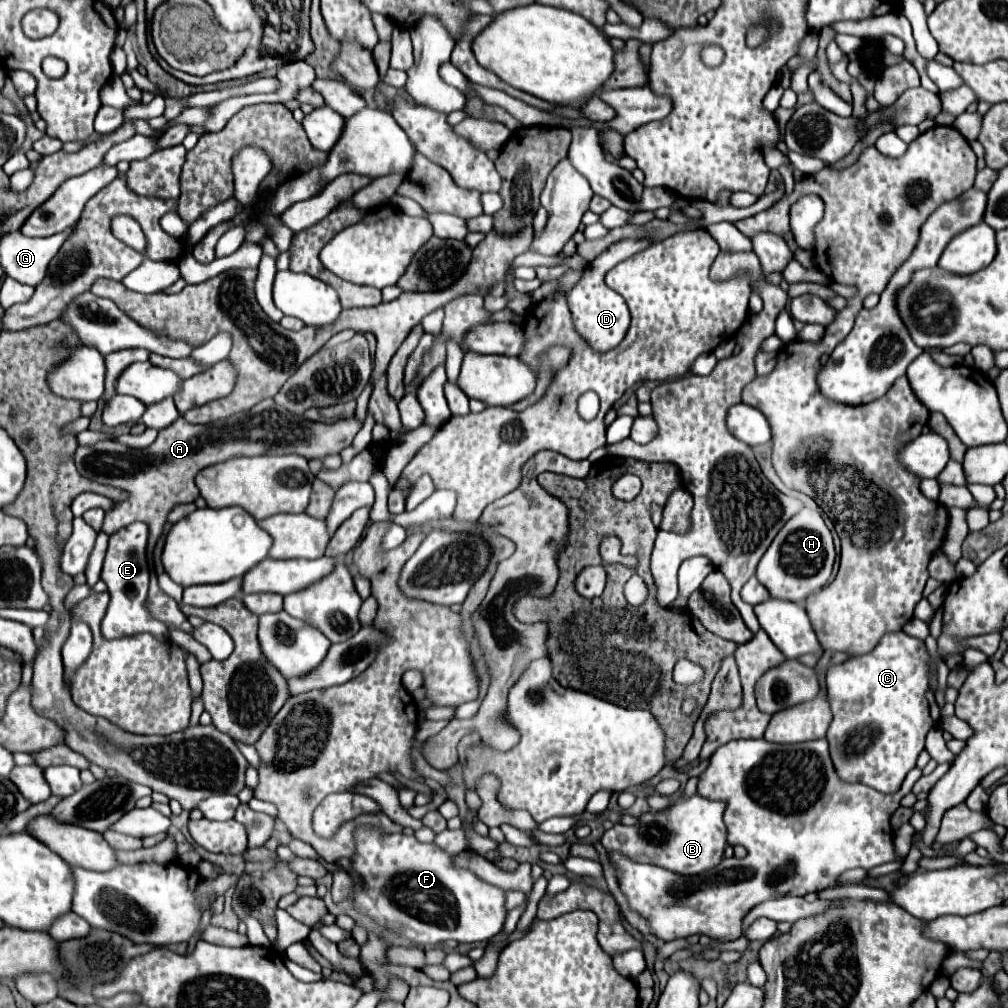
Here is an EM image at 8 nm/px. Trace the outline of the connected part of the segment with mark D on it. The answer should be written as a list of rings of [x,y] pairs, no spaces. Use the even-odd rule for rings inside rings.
[[[622,240],[622,242],[616,242],[612,244],[608,250],[604,250],[592,264],[588,264],[582,272],[582,278],[580,282],[566,294],[568,298],[568,306],[570,306],[570,312],[574,316],[574,324],[576,324],[576,330],[580,332],[580,336],[584,336],[594,350],[600,350],[600,352],[606,352],[610,348],[614,348],[626,334],[628,326],[630,326],[630,312],[628,312],[628,306],[624,302],[624,298],[614,292],[612,288],[606,286],[604,282],[604,276],[610,268],[614,268],[618,262],[626,260],[630,254],[636,254],[644,248],[648,248],[650,242],[648,240]]]

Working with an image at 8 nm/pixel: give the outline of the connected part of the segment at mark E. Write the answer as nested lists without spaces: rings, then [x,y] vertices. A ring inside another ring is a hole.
[[[134,522],[128,528],[122,528],[120,532],[114,532],[110,536],[110,544],[108,544],[104,566],[102,566],[102,580],[106,582],[108,592],[110,592],[110,604],[102,620],[104,638],[114,640],[122,636],[140,634],[140,632],[150,632],[154,636],[168,638],[166,624],[156,620],[152,612],[148,610],[150,570],[148,570],[146,546],[148,546],[148,524],[144,522]]]

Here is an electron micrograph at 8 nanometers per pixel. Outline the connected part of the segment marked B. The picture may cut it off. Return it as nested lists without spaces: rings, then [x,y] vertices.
[[[704,796],[680,798],[660,812],[644,812],[638,816],[636,826],[614,824],[604,832],[602,844],[606,850],[618,850],[628,854],[636,862],[664,866],[680,874],[700,874],[708,868],[714,868],[728,846],[728,830],[724,824],[724,800],[708,800]]]

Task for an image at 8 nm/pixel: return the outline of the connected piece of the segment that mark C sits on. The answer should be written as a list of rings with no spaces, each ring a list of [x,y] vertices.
[[[892,632],[884,636],[872,652],[854,656],[844,664],[830,666],[826,682],[828,702],[834,718],[826,738],[830,742],[832,762],[836,764],[836,772],[840,772],[842,780],[862,782],[884,794],[892,794],[900,788],[906,774],[916,766],[918,754],[924,750],[928,730],[938,724],[938,716],[934,712],[934,694],[928,686],[930,664],[936,666],[936,660],[928,656],[922,640],[904,632]]]

